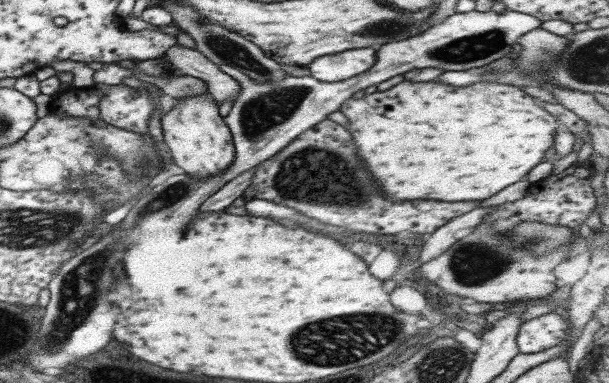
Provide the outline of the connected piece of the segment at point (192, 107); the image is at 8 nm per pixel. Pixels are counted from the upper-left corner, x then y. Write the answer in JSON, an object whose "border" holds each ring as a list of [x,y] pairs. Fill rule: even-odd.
{"border":[[[199,94],[173,99],[172,105],[160,117],[162,138],[169,148],[173,164],[181,167],[190,178],[202,180],[218,174],[231,164],[235,157],[232,135],[224,118],[217,113],[217,108],[213,98],[205,98],[203,94]]]}

